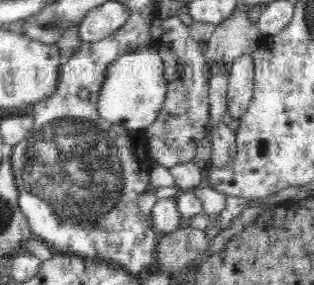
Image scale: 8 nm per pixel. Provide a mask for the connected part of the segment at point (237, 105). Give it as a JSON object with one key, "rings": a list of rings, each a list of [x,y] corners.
{"rings":[[[252,54],[236,57],[229,67],[227,111],[239,118],[247,111],[254,96],[254,63]]]}

